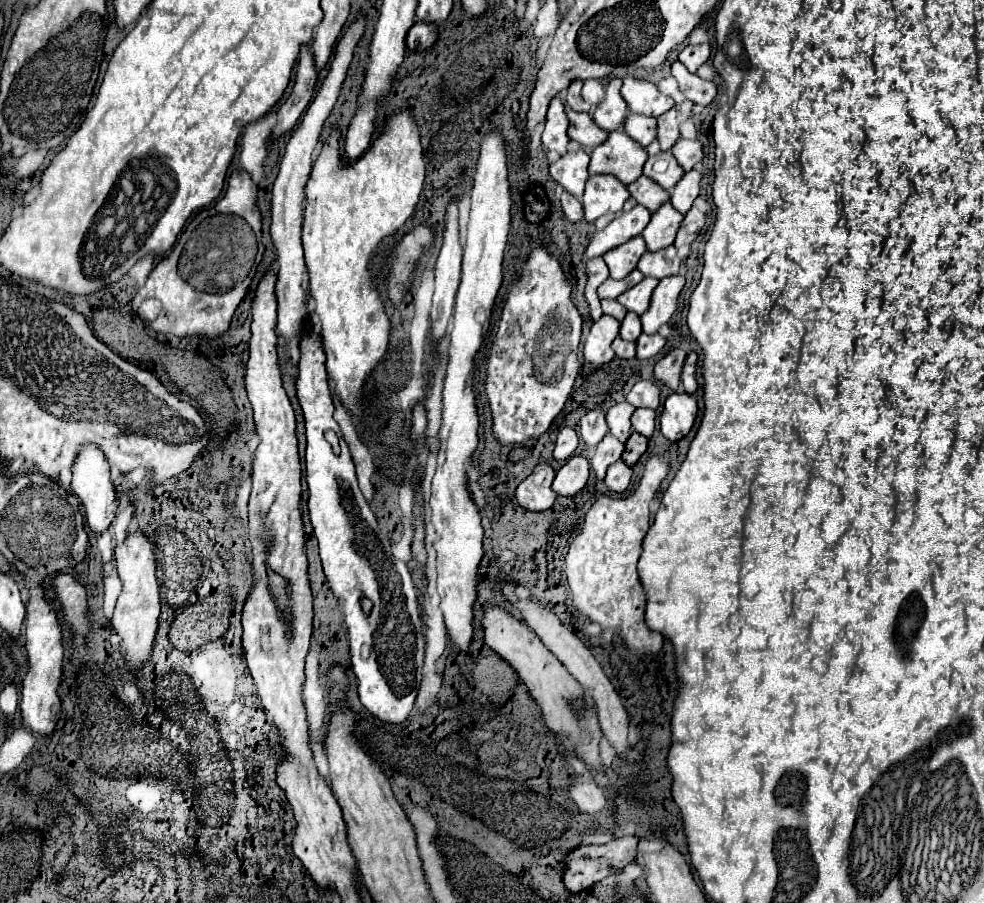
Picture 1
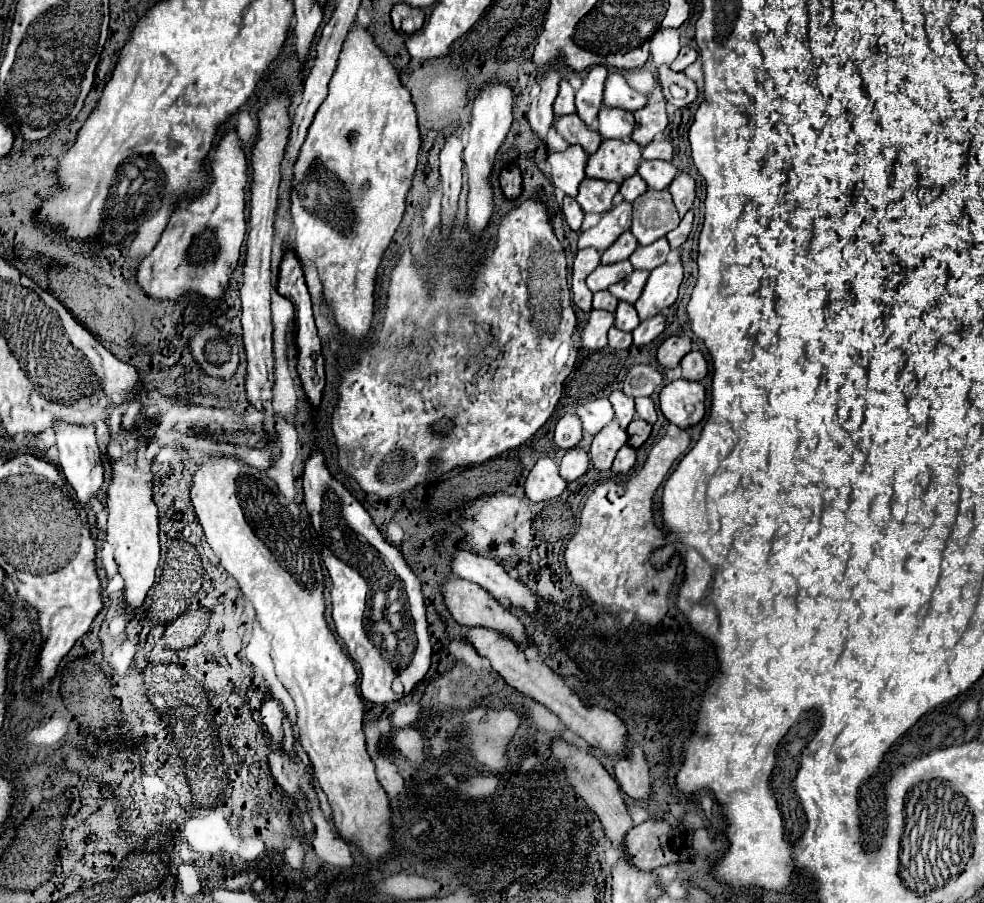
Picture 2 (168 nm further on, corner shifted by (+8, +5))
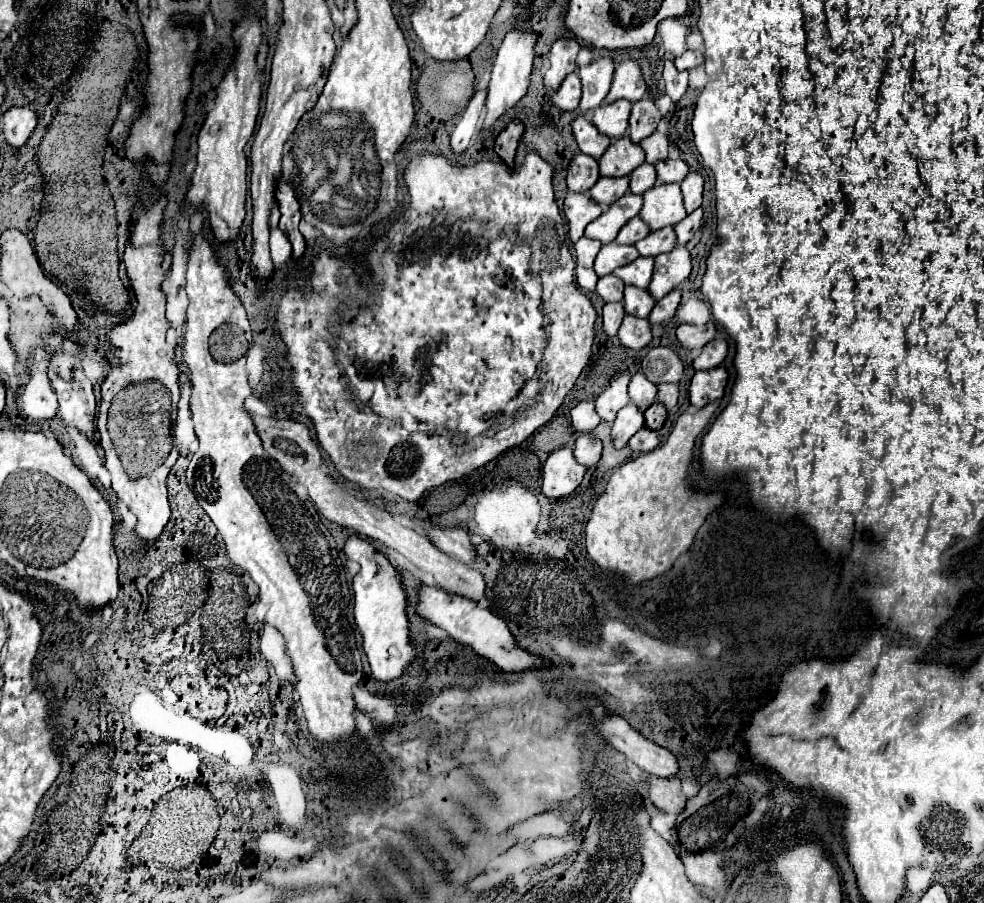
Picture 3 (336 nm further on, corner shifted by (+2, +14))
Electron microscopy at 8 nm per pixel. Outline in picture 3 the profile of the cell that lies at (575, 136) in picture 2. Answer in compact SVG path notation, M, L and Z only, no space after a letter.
M584 115L576 117L570 127L572 127L574 139L576 139L576 143L578 143L578 147L580 147L582 153L598 159L608 149L610 137L602 135Z

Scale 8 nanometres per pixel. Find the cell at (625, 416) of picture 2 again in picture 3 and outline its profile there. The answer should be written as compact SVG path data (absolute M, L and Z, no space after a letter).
M636 373L628 383L628 395L630 401L638 407L638 411L644 413L644 409L648 409L654 403L656 385L650 383L646 377L642 377L642 373Z

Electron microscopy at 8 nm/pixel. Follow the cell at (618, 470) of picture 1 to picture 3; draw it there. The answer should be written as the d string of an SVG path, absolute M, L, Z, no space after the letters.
M640 429L636 431L630 441L628 441L628 447L636 453L646 453L646 451L652 451L656 445L658 445L658 433L656 431L650 431L650 429Z

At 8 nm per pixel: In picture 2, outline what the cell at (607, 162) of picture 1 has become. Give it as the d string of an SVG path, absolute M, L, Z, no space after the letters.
M604 140L588 158L586 176L596 180L608 180L618 182L634 176L638 172L638 166L642 162L640 146L632 140Z

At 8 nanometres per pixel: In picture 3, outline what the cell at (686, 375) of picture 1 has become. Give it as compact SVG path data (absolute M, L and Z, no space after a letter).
M716 337L716 339L712 339L708 345L702 347L702 353L692 361L692 367L694 367L696 371L698 371L698 369L718 367L718 365L726 359L726 353L728 353L728 343L726 343L726 339Z

